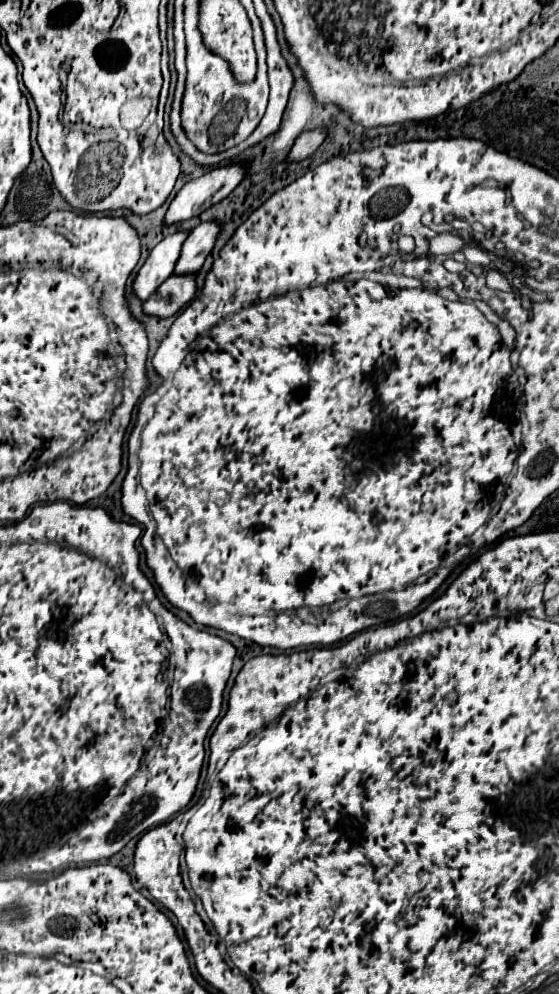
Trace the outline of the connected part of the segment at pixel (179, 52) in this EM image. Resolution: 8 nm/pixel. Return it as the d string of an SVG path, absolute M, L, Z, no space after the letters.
M180 1L174 3L174 39L176 39L176 71L182 75L186 71L186 37L184 37L184 9Z

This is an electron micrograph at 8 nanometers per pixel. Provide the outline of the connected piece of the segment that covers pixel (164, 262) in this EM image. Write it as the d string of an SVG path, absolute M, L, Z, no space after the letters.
M176 231L168 237L164 237L150 251L146 263L142 265L142 269L138 271L136 281L134 281L134 293L142 301L146 301L148 295L152 295L152 291L156 291L156 287L160 287L160 283L174 271L186 237L188 237L188 231Z

